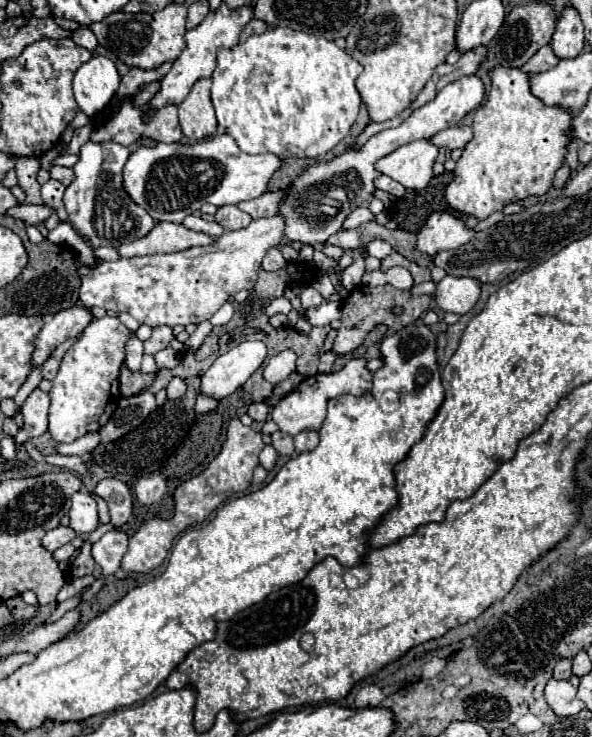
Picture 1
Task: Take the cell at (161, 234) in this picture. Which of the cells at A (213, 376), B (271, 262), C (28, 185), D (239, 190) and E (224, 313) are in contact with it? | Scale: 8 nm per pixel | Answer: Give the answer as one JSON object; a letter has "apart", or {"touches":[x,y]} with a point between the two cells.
{"A":"apart","B":"apart","C":"apart","D":{"touches":[169,221]},"E":"apart"}

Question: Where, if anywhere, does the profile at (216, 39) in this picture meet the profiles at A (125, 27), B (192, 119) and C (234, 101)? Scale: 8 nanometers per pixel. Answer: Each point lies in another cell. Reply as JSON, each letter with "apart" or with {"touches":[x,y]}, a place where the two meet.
{"A":{"touches":[184,47]},"B":{"touches":[192,87]},"C":{"touches":[216,53]}}

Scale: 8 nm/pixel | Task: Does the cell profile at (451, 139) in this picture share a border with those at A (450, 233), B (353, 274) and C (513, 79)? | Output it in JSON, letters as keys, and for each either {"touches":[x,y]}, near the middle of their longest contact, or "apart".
{"A":"apart","B":"apart","C":{"touches":[470,139]}}

